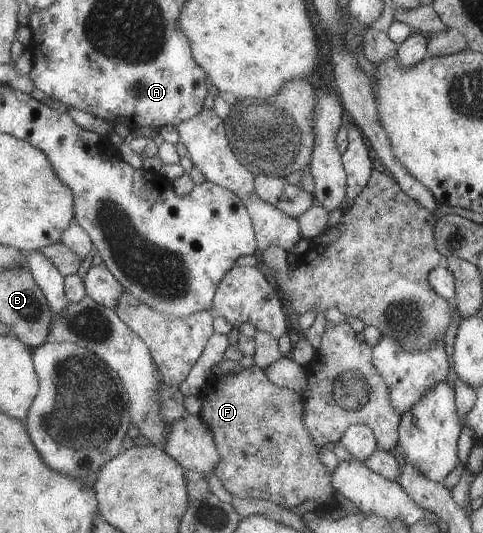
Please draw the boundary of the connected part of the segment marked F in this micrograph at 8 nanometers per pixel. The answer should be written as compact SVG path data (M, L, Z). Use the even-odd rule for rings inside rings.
M253 364L232 375L212 376L198 397L201 401L198 416L210 429L220 456L220 462L212 470L227 493L236 498L268 500L291 510L299 504L314 504L315 509L323 510L334 503L336 491L330 484L332 473L318 460L319 447L302 424L304 403L300 394L271 383L262 369Z

